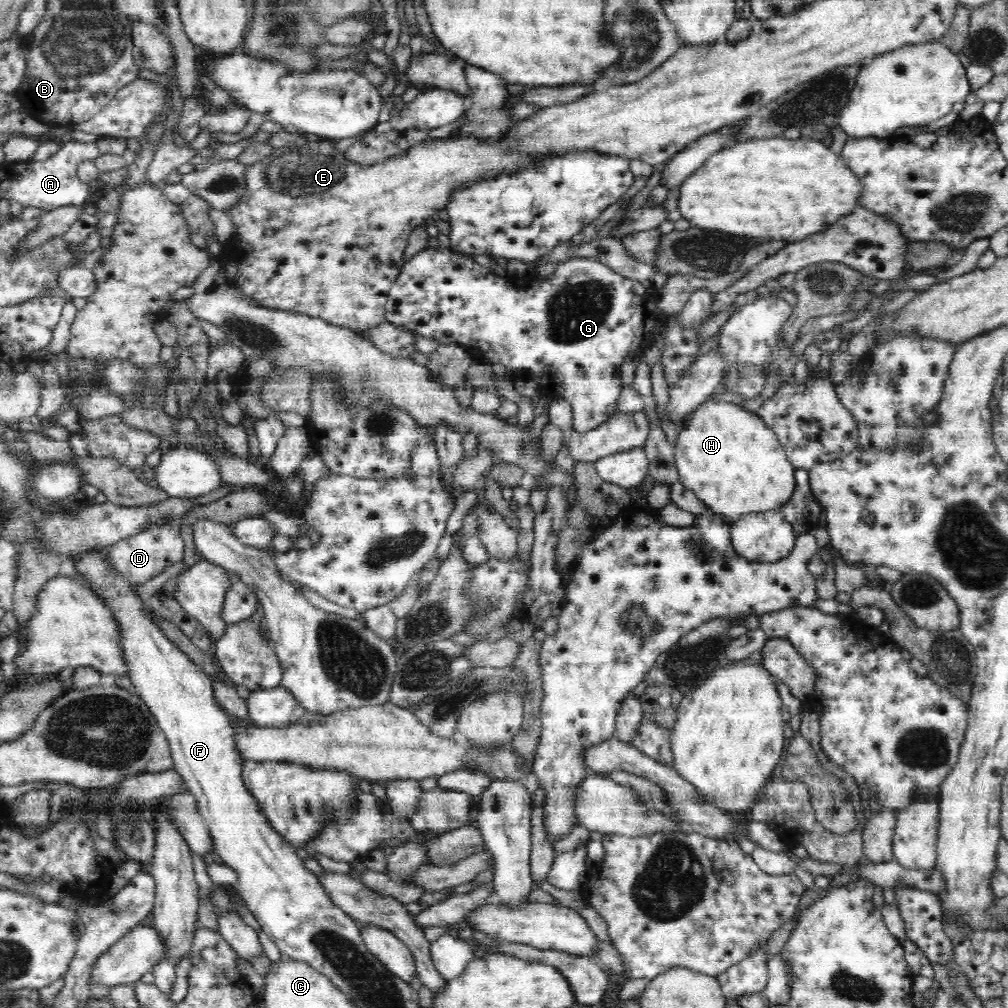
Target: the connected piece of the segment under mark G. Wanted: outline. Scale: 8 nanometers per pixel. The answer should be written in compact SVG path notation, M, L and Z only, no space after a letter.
M427 247L422 251L414 254L414 256L404 263L396 282L393 282L392 288L389 290L389 297L387 300L387 314L386 319L388 319L389 324L395 326L395 328L400 328L400 330L406 330L407 332L416 332L420 336L426 336L426 338L436 338L440 340L444 345L460 345L462 348L468 348L476 354L476 358L480 360L486 360L487 364L502 364L506 366L507 370L510 370L510 376L515 377L518 368L528 368L532 374L531 378L534 378L538 385L542 387L548 387L550 393L570 402L573 411L573 431L584 433L585 431L590 431L596 429L601 423L607 422L612 416L617 414L617 406L619 402L620 394L623 390L622 378L620 377L620 366L624 362L624 358L630 354L630 352L636 352L636 348L646 348L650 342L652 342L652 334L656 332L658 326L666 326L668 328L668 334L666 334L666 352L662 354L663 370L665 379L670 386L676 386L684 378L686 370L694 364L694 358L696 358L696 353L700 350L704 339L700 335L701 324L708 322L710 316L700 320L696 326L683 329L677 323L676 313L666 313L665 311L660 311L657 307L659 293L652 292L651 287L646 287L641 282L626 278L624 275L618 274L612 268L599 263L598 260L588 259L588 258L569 258L568 260L563 260L559 262L556 266L556 270L552 274L548 275L548 278L542 278L544 282L532 282L530 280L530 286L516 286L513 282L510 284L510 280L506 282L504 277L499 277L494 275L490 271L490 268L484 267L476 263L471 257L467 257L463 253L455 253L452 249L448 247Z

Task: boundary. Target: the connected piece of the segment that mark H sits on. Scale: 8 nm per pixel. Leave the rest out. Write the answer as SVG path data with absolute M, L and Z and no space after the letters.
M709 398L685 418L684 426L678 431L674 451L680 482L688 490L696 493L705 508L712 509L712 512L720 515L725 523L738 522L748 514L764 514L767 510L779 510L794 492L795 467L789 462L776 434L757 418L756 414L751 414L742 405L726 402L725 398Z

